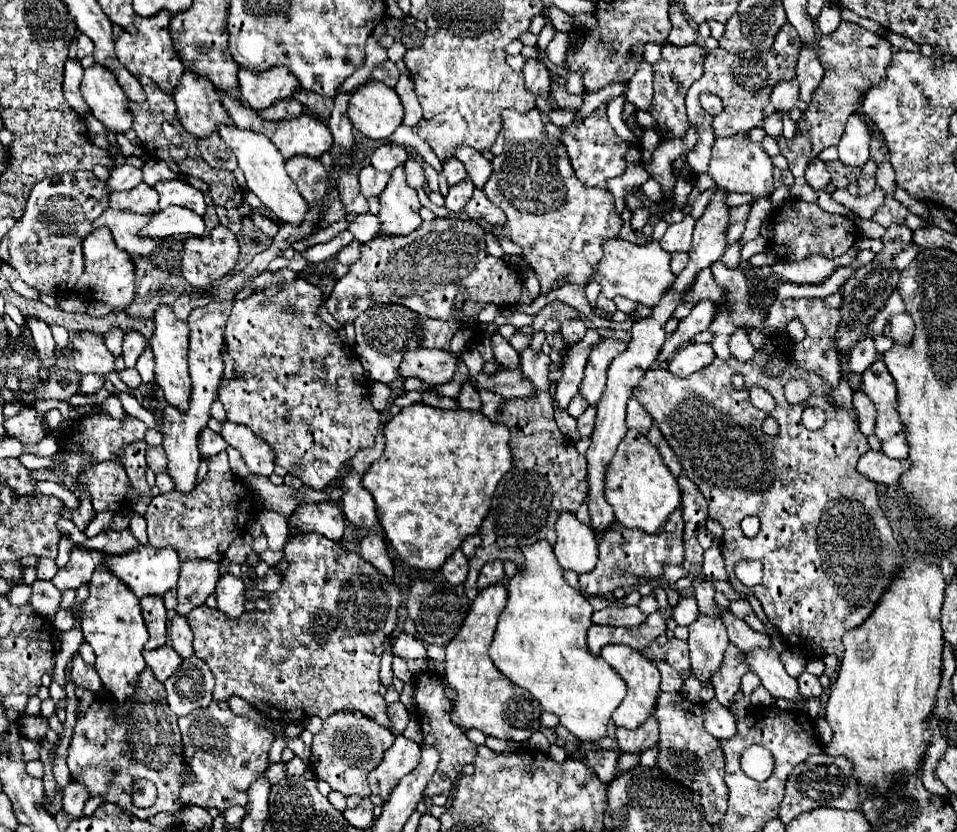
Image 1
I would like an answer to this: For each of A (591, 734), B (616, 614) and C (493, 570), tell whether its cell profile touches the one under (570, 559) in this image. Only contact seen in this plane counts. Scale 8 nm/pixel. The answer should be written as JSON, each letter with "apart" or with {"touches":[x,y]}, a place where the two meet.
{"A":{"touches":[556,558]},"B":"apart","C":"apart"}

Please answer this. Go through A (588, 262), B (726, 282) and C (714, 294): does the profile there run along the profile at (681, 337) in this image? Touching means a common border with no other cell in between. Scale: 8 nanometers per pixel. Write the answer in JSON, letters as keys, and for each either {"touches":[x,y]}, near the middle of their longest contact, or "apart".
{"A":"apart","B":{"touches":[715,315]},"C":{"touches":[706,299]}}

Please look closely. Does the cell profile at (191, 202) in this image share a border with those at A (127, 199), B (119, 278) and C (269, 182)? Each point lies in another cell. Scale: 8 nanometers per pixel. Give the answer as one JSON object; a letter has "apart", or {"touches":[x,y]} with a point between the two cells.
{"A":{"touches":[159,196]},"B":"apart","C":"apart"}

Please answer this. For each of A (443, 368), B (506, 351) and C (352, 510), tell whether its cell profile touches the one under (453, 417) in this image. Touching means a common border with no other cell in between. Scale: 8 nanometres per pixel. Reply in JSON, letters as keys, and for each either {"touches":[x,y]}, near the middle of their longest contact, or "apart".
{"A":"apart","B":"apart","C":{"touches":[372,496]}}

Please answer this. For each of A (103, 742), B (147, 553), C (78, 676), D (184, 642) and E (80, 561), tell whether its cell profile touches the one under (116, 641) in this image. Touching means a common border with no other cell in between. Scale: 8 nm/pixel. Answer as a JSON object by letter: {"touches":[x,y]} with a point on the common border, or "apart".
{"A":{"touches":[116,699]},"B":{"touches":[121,580]},"C":{"touches":[99,676]},"D":"apart","E":{"touches":[94,570]}}

